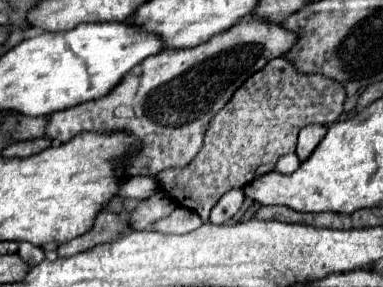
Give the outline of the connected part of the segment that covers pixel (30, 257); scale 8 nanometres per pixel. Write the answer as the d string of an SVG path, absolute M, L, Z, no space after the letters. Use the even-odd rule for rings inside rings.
M20 242L18 254L28 266L36 266L36 264L40 264L44 260L44 250L40 246L30 244L30 242Z

